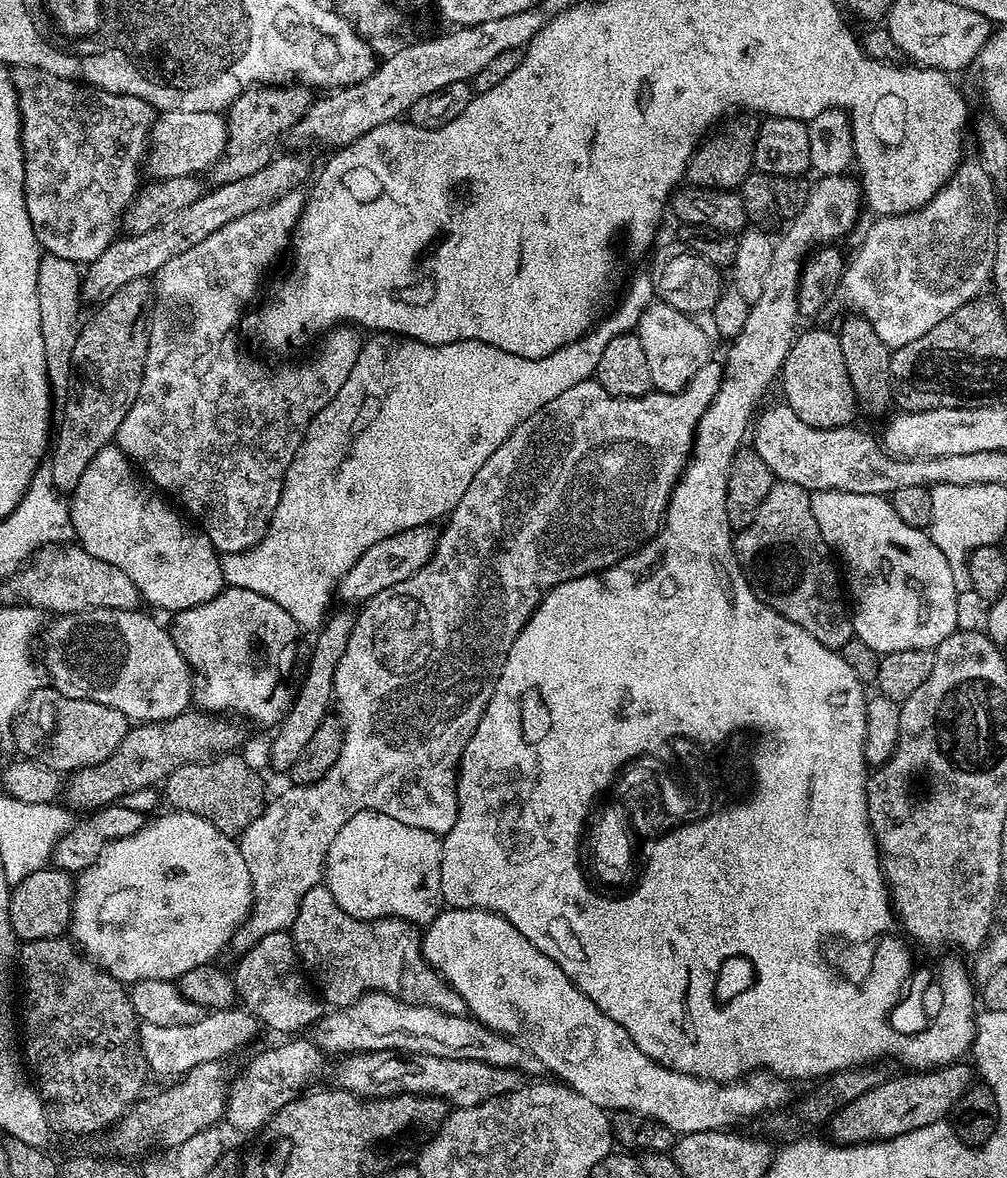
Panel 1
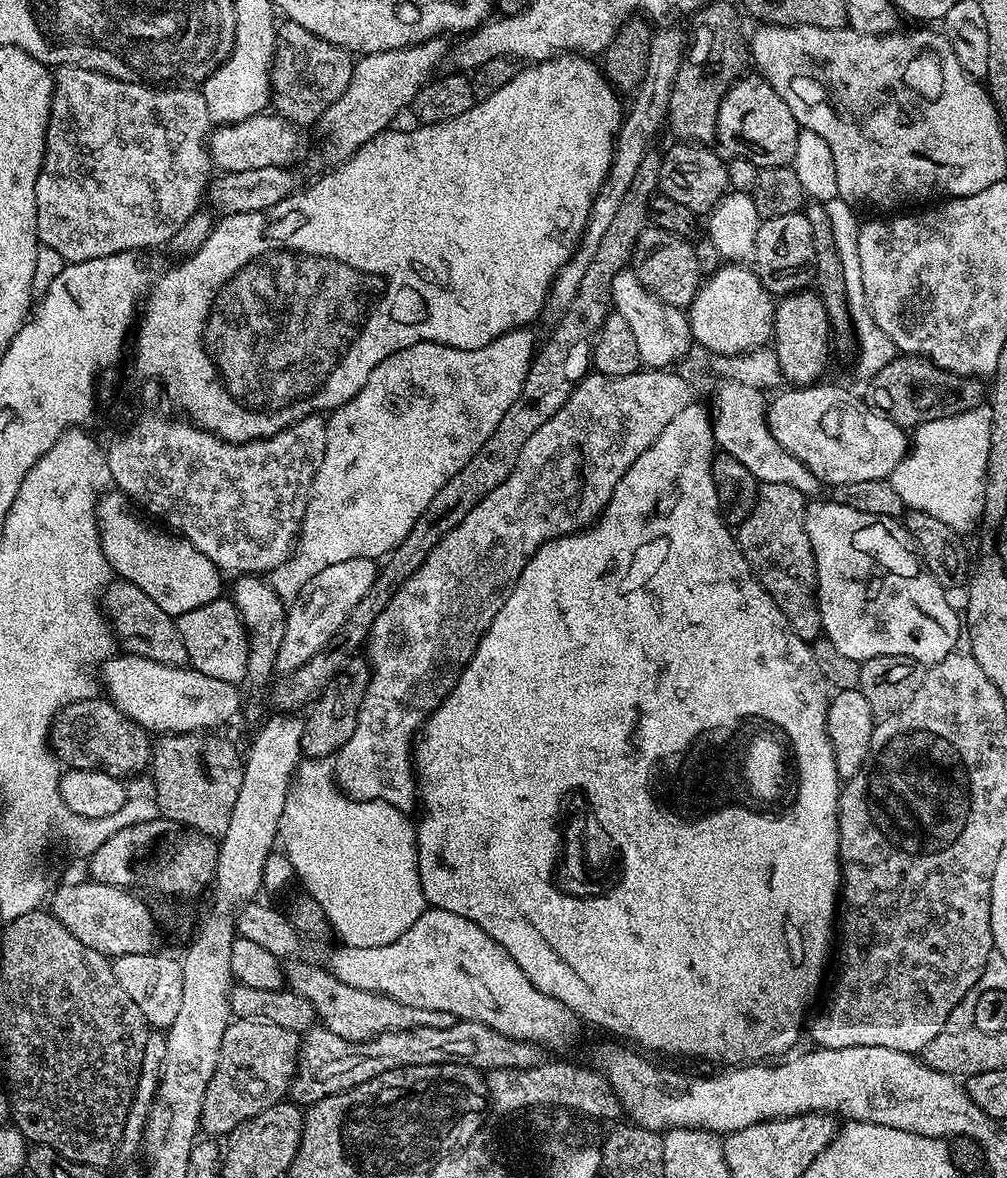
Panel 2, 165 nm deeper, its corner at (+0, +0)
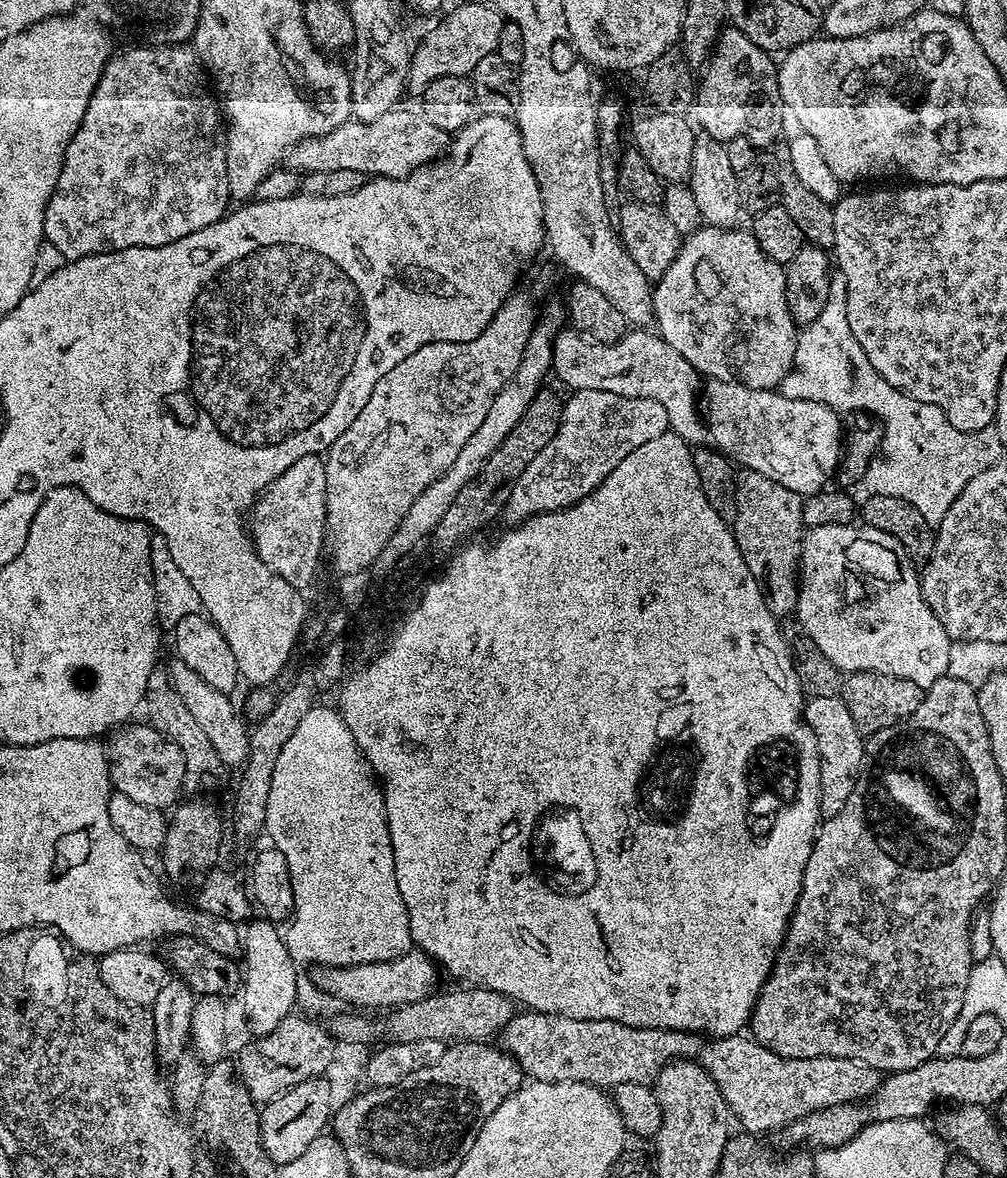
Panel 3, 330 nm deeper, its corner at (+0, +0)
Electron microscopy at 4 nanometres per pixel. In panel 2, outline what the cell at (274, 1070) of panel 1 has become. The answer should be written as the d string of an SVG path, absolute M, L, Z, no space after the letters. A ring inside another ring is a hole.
M457 1020L454 1026L449 1028L431 1028L430 1026L422 1026L421 1028L397 1028L391 1032L382 1032L378 1036L373 1036L367 1040L355 1041L342 1038L338 1034L334 1034L330 1029L323 1026L313 1026L303 1033L300 1041L300 1057L296 1059L296 1076L292 1079L292 1086L290 1089L290 1096L295 1103L301 1106L311 1106L318 1103L322 1098L333 1096L339 1092L350 1090L354 1086L358 1086L362 1082L370 1082L370 1078L374 1078L378 1074L382 1074L386 1070L394 1070L395 1068L405 1068L406 1066L434 1066L435 1064L465 1064L471 1068L478 1068L481 1070L491 1070L494 1068L529 1068L535 1064L541 1063L542 1055L541 1045L531 1044L530 1042L522 1042L514 1038L506 1038L506 1034L498 1034L498 1030L490 1030L490 1026L486 1026L482 1022L474 1022L473 1020Z

